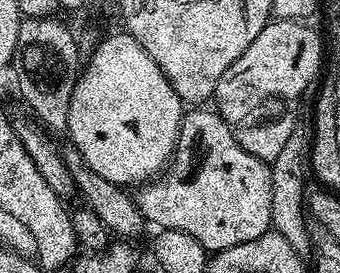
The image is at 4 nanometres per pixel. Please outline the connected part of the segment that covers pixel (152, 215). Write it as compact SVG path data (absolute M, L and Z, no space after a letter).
M195 107L184 112L175 152L167 168L138 190L137 200L144 222L152 221L159 229L185 231L185 235L193 235L207 250L218 251L255 241L268 233L272 228L273 187L270 164L243 150L235 138L235 129L218 112L208 109Z

